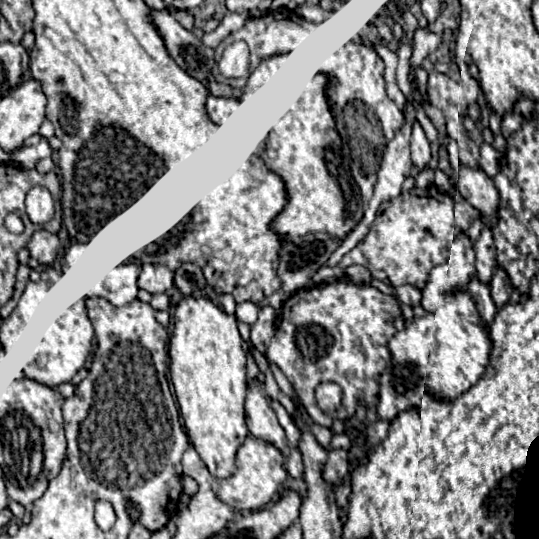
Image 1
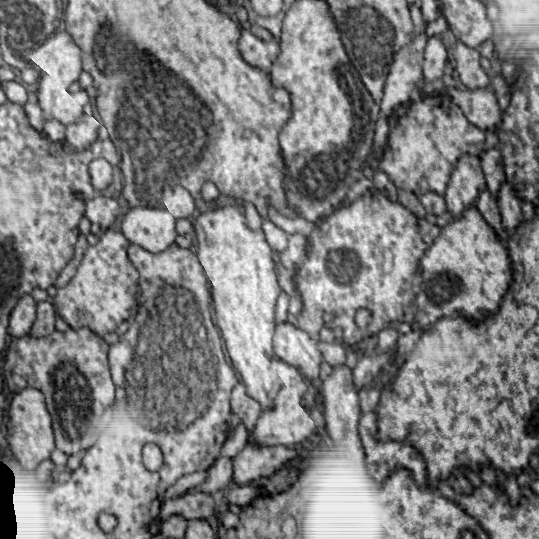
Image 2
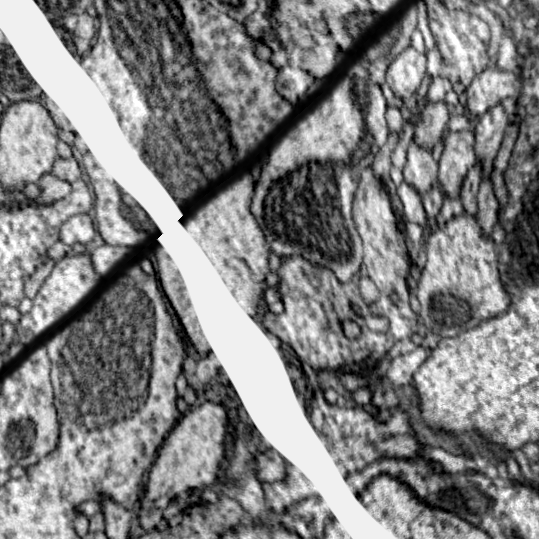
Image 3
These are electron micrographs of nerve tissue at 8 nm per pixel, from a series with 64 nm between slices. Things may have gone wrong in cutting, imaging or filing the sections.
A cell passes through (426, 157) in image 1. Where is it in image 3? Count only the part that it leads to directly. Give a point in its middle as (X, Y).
(435, 123)

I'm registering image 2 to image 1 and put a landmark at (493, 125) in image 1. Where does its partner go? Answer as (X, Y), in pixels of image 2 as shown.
(506, 58)

